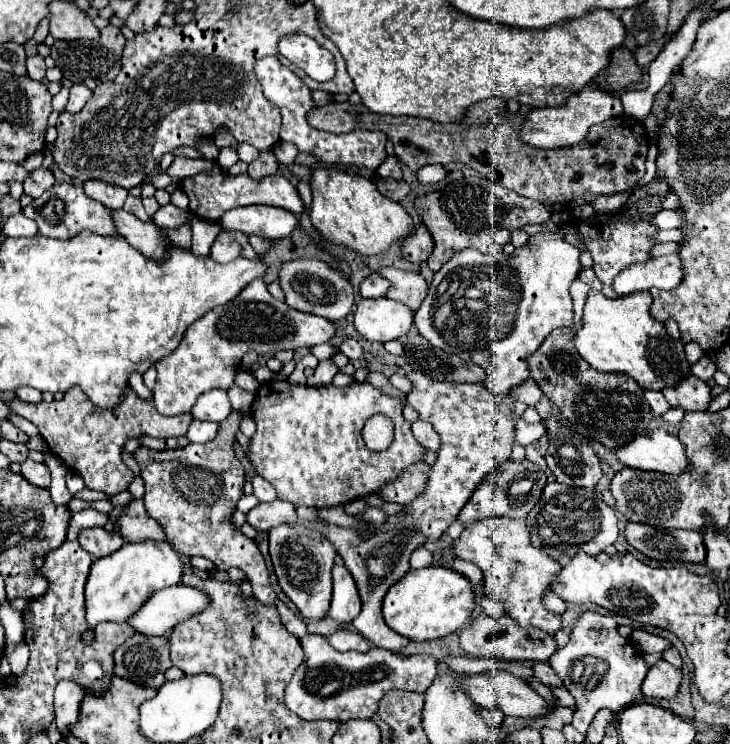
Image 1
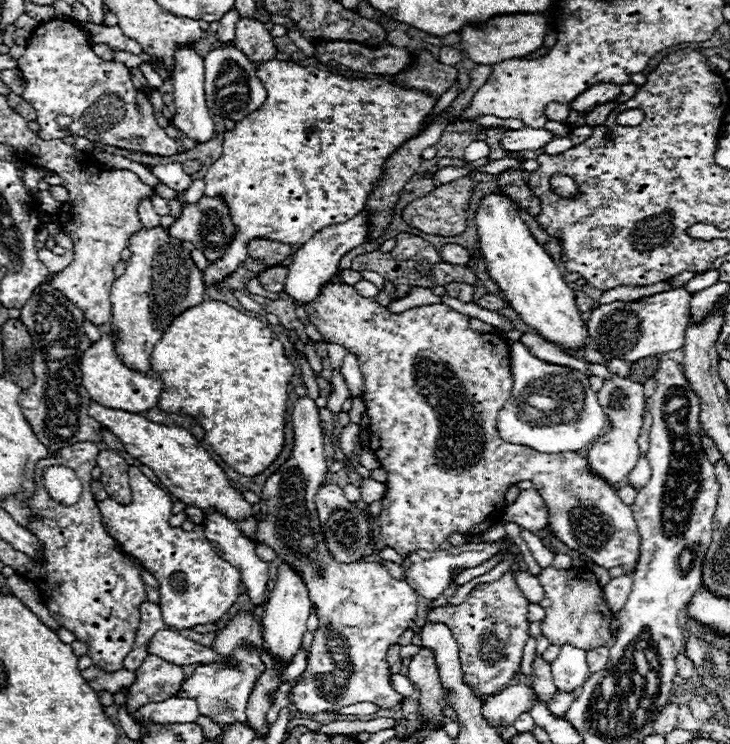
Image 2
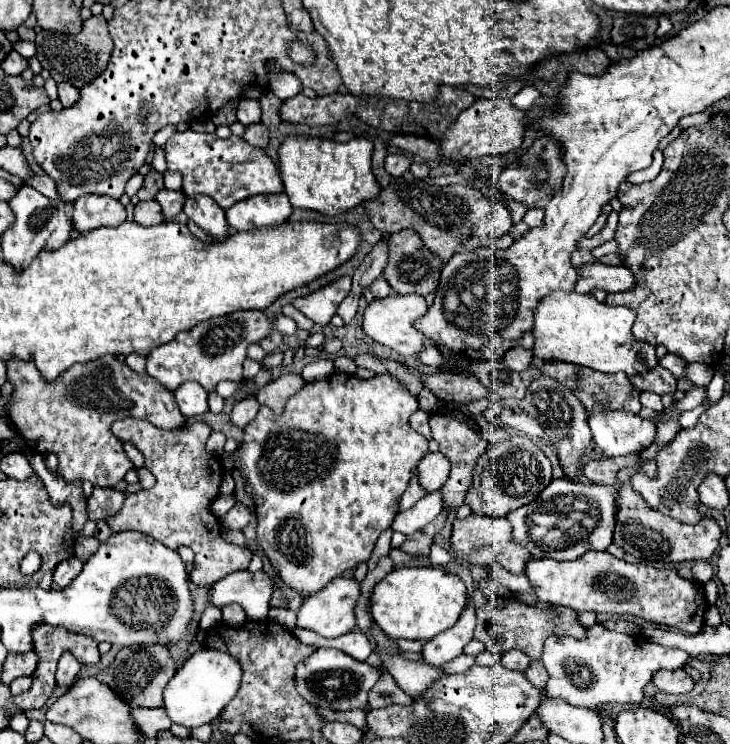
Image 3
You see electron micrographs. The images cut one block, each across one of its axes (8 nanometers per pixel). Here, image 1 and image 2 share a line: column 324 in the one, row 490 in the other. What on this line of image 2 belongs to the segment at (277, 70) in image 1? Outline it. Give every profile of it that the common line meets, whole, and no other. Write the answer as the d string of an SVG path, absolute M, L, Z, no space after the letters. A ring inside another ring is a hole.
M130 466L128 472L130 472L132 502L128 506L116 504L112 498L98 502L98 508L102 514L102 524L104 524L106 532L122 546L122 550L126 554L132 554L134 558L138 558L146 566L146 570L150 570L150 574L158 580L160 608L162 608L162 618L164 618L166 626L188 630L198 624L212 624L212 622L220 620L230 610L230 606L238 600L238 596L242 592L240 572L212 550L210 540L206 540L204 532L186 532L182 528L170 526L168 520L172 515L173 506L170 494L166 490L162 490L160 486L156 486L154 482L150 482L150 478L146 478L136 466Z

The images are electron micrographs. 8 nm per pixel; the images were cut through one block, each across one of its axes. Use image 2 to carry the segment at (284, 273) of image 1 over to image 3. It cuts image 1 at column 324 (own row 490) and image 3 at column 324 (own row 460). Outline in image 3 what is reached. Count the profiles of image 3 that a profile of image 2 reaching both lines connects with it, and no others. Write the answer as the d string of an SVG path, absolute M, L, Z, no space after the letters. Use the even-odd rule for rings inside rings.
M342 276L322 288L318 288L316 292L296 298L292 304L310 320L314 320L320 326L326 326L330 322L330 318L336 314L340 302L348 296L352 286L352 278L350 276Z

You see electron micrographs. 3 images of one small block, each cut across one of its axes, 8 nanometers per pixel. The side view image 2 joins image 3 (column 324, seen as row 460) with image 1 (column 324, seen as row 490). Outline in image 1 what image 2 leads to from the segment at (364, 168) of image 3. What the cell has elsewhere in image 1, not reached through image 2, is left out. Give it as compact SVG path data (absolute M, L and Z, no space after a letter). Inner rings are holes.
M318 168L310 180L312 208L310 220L314 228L332 244L346 246L360 256L378 256L392 244L404 242L414 230L410 214L398 204L382 196L372 180L350 174L340 168Z

